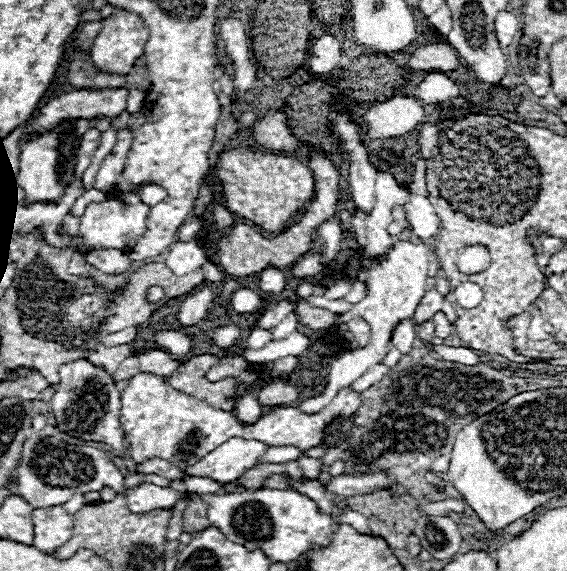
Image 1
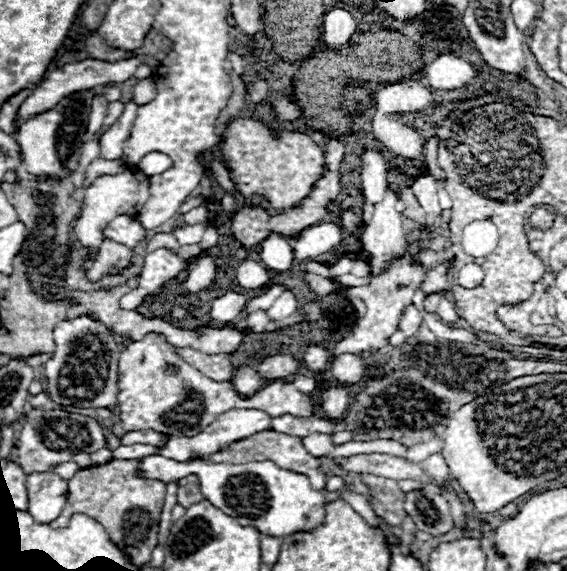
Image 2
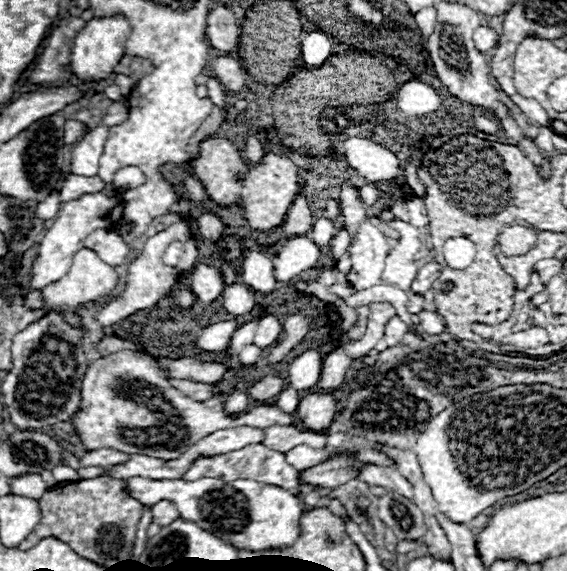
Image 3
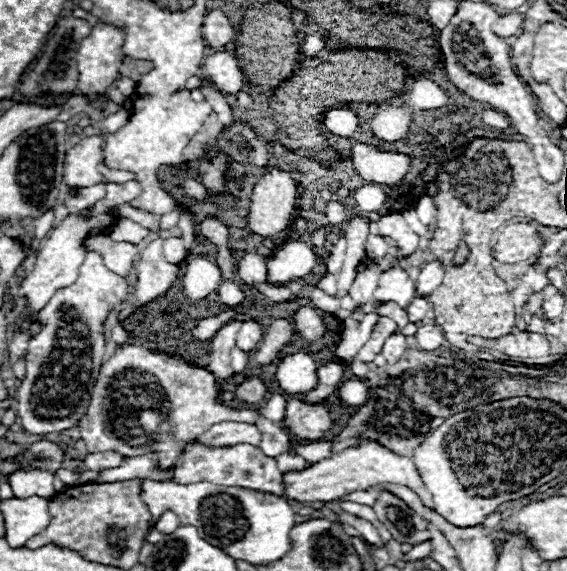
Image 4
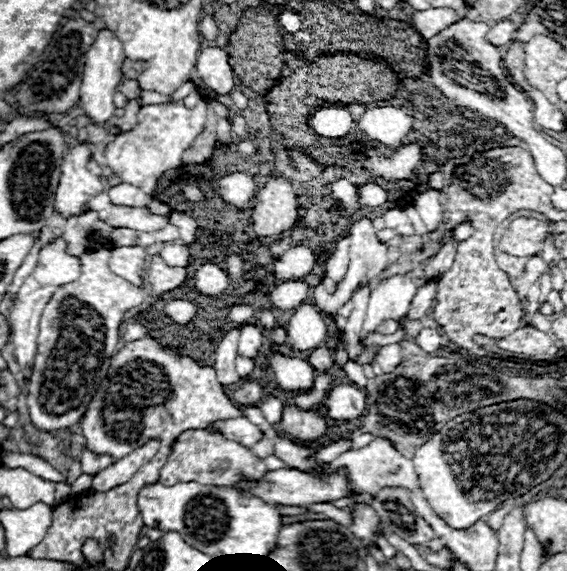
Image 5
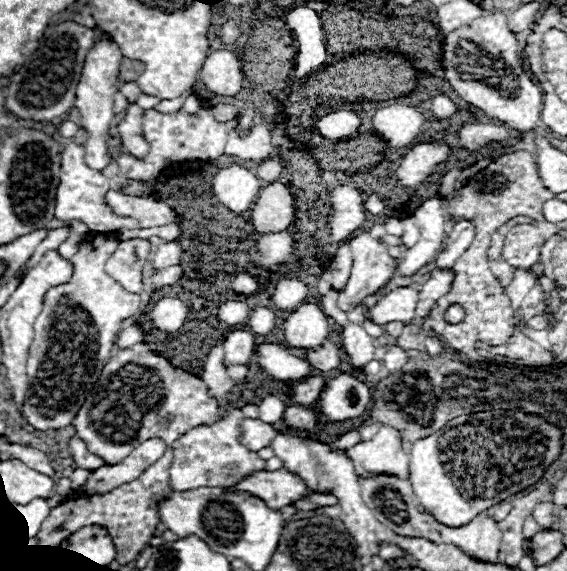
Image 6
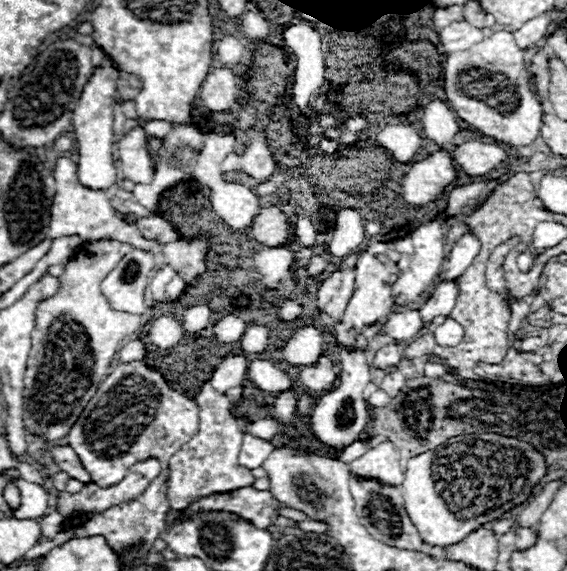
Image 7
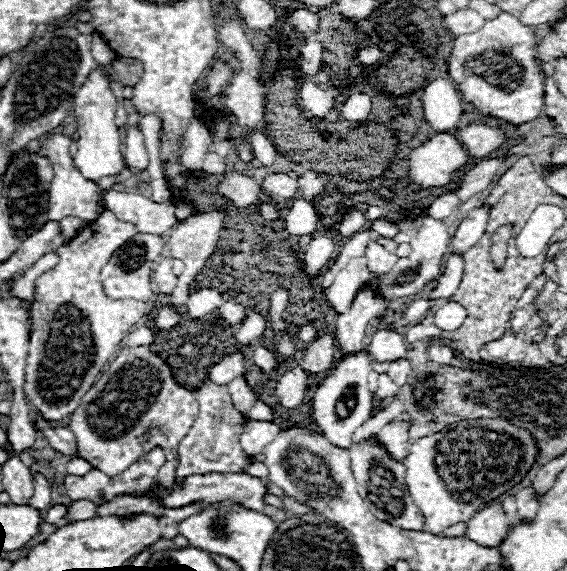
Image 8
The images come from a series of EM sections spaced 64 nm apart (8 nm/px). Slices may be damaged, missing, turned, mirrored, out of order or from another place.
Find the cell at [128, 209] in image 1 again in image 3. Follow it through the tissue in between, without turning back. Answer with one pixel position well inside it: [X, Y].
[78, 218]

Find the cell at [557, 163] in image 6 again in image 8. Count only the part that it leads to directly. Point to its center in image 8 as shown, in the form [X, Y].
[566, 181]

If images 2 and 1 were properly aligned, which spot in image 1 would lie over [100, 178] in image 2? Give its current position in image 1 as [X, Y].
[94, 212]

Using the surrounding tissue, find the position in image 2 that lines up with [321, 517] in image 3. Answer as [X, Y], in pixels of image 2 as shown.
[340, 508]

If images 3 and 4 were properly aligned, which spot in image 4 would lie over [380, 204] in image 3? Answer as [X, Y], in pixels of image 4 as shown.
[380, 206]

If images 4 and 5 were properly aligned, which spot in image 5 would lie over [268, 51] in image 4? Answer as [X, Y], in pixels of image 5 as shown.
[256, 49]

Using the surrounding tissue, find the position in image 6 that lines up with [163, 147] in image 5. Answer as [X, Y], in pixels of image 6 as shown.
[165, 143]

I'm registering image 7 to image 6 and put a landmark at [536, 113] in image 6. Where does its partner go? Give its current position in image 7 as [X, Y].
[535, 132]

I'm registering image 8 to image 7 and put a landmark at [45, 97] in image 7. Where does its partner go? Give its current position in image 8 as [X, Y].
[46, 82]

